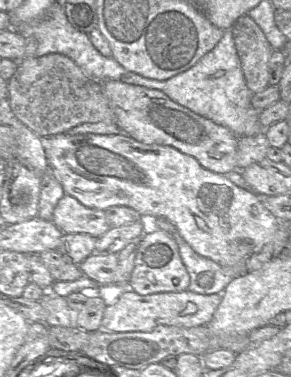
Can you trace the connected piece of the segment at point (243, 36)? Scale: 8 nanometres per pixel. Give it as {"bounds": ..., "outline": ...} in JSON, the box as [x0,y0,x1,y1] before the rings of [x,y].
{"bounds":[231,16,274,94],"outline":[[[249,16],[240,17],[231,28],[245,82],[256,94],[269,84],[269,59],[274,51],[263,31]]]}

